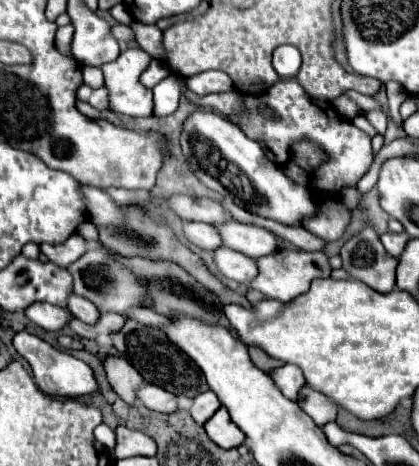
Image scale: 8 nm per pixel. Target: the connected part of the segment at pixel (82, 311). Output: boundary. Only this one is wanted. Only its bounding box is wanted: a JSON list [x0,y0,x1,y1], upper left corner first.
[68,294,98,324]

